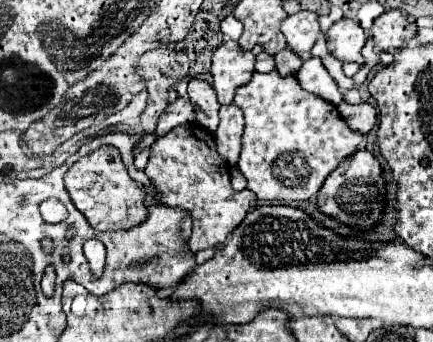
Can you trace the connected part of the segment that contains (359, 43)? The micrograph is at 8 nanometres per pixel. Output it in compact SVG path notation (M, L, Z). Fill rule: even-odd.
M341 19L327 31L327 49L341 61L355 61L363 65L361 49L365 45L365 31L353 19Z

